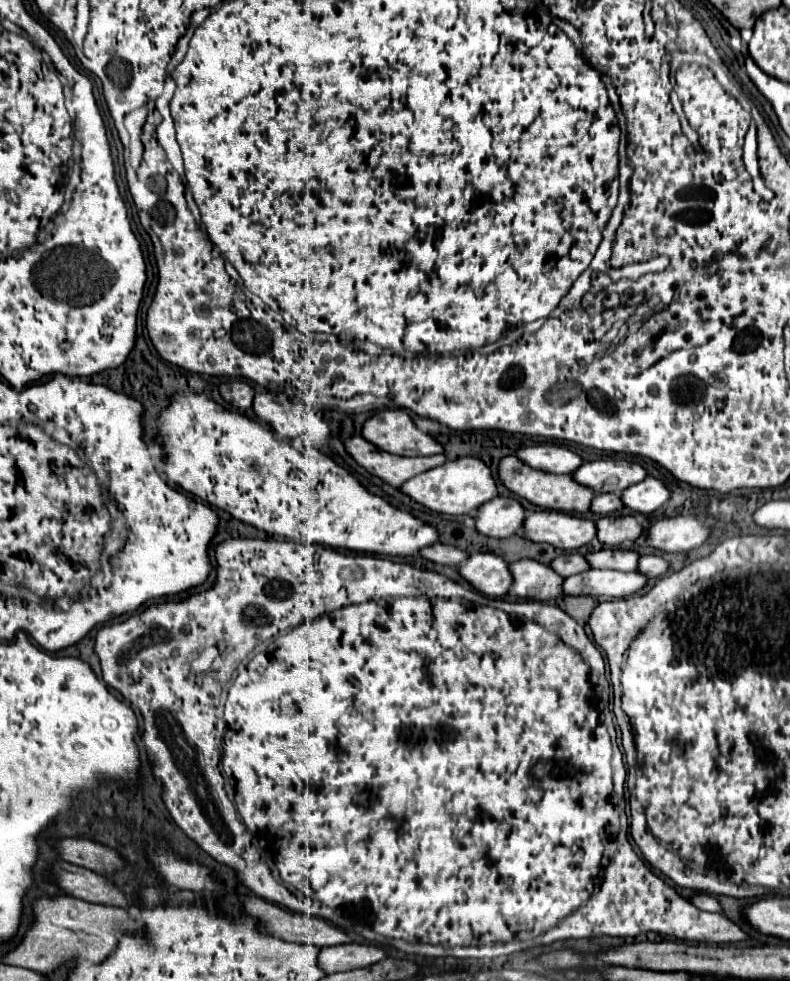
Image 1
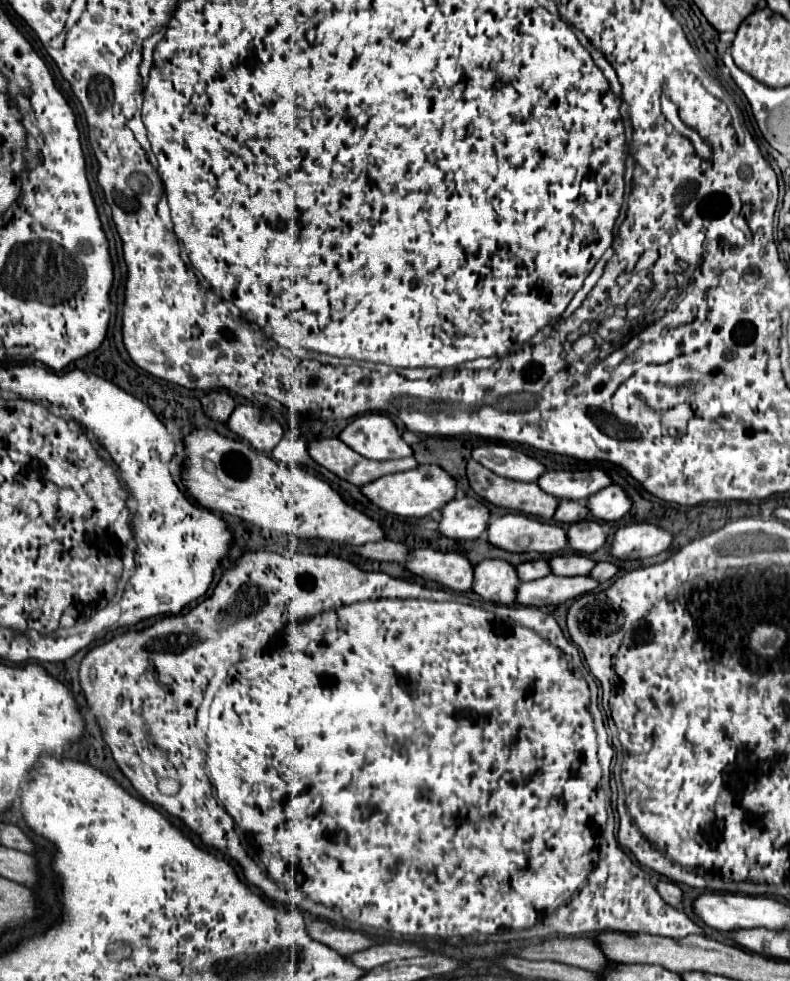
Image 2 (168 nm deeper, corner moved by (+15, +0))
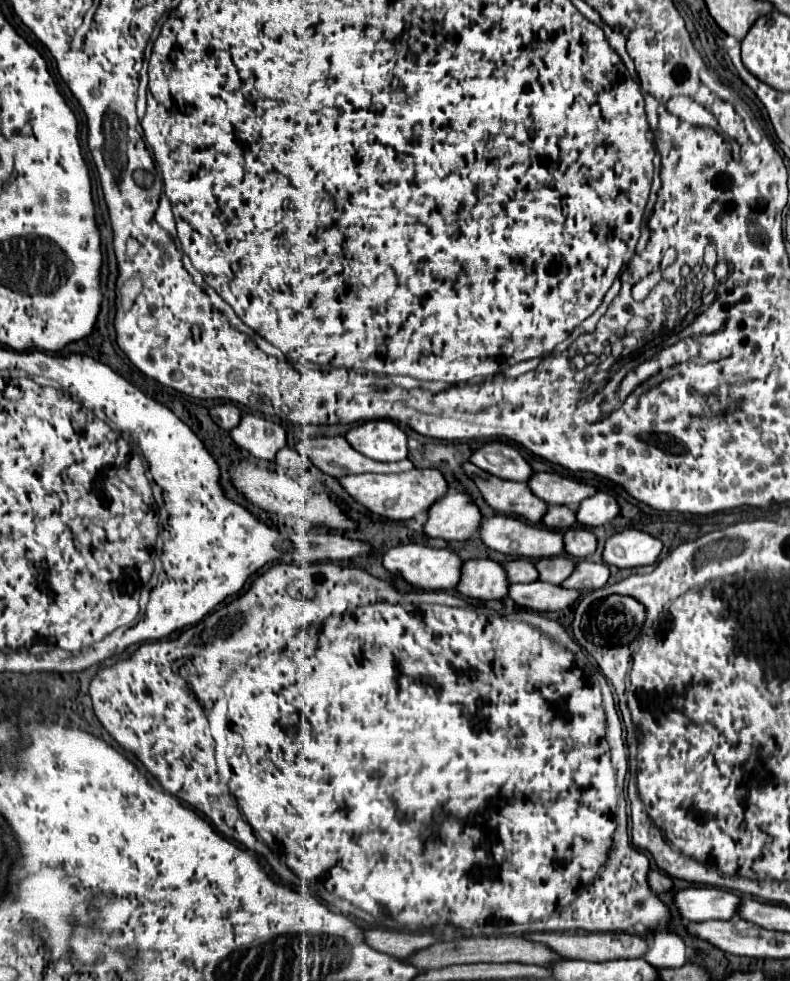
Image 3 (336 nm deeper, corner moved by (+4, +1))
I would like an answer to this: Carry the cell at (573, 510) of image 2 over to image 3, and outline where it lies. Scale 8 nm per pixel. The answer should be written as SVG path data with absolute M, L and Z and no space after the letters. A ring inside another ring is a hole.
M548 505L546 515L542 517L542 523L544 523L546 527L550 527L550 529L560 529L560 531L564 531L564 529L568 529L568 527L572 527L572 525L576 523L576 515L574 515L574 513L576 513L576 511L568 509L568 507Z

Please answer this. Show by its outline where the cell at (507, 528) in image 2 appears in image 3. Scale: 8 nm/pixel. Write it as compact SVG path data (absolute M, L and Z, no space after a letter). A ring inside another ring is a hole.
M494 515L490 519L484 519L480 523L478 531L480 531L480 539L486 547L490 547L492 551L506 553L506 555L518 555L518 557L526 557L526 559L542 559L542 557L564 555L560 531L546 529L546 527L534 527L534 525L528 525L526 521L516 519L516 517Z

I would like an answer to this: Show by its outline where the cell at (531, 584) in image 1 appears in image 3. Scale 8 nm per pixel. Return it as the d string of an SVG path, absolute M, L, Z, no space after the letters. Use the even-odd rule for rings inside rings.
M470 559L462 563L460 569L460 581L456 585L456 591L464 597L472 599L482 599L482 601L492 601L492 599L502 599L508 595L508 577L504 575L504 567L496 561L490 559Z

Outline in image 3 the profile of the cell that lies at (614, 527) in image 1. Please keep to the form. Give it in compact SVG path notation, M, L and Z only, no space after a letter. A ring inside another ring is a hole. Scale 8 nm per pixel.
M570 527L564 531L564 551L572 557L588 557L596 551L596 537L586 527Z

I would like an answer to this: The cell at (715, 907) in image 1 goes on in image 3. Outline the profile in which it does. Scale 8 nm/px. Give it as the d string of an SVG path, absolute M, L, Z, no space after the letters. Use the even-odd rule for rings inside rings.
M650 871L648 873L648 885L654 893L666 893L672 891L672 879L662 871Z

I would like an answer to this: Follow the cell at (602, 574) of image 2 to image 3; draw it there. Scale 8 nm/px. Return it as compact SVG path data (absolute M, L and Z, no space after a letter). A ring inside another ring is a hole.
M578 561L572 575L560 583L564 589L576 589L576 591L594 591L606 585L610 577L608 565L604 563L592 563L592 561Z

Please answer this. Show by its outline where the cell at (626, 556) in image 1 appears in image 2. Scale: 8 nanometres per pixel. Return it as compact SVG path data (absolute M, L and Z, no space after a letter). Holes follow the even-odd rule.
M563 552L559 556L549 558L549 566L553 568L553 574L559 574L559 576L589 574L595 568L595 564L597 562L593 558L577 552Z

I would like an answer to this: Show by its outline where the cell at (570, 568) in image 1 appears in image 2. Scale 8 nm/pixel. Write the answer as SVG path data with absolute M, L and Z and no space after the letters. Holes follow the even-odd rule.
M535 560L535 562L523 562L517 566L517 574L523 582L527 580L537 580L537 578L543 578L543 576L549 576L551 574L551 568L549 568L549 562L547 560Z

